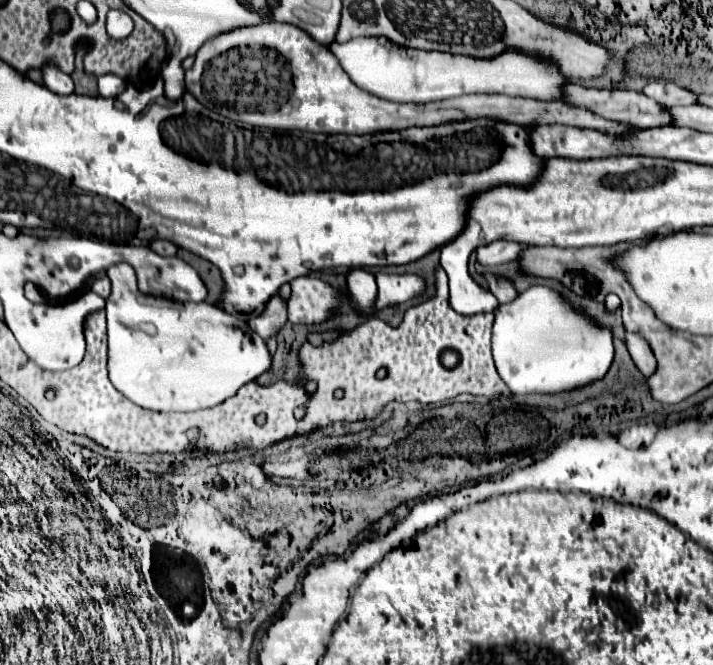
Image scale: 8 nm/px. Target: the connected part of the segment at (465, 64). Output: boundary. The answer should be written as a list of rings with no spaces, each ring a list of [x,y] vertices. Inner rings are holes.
[[[355,37],[347,43],[331,43],[329,49],[359,89],[395,103],[429,103],[467,93],[503,93],[509,97],[551,101],[555,95],[561,97],[561,87],[567,85],[567,79],[555,65],[515,55],[515,51],[507,51],[499,59],[467,59],[439,51],[411,51],[383,37]]]

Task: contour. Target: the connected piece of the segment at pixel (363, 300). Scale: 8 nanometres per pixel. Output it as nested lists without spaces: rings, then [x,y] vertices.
[[[353,269],[347,277],[347,287],[349,287],[355,303],[359,303],[359,307],[363,307],[361,313],[369,313],[371,303],[375,303],[375,295],[377,295],[373,273],[369,273],[365,269]]]

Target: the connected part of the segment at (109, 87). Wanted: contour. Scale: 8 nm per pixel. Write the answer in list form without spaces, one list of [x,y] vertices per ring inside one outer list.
[[[107,73],[107,75],[101,75],[101,77],[99,77],[99,95],[101,95],[101,97],[115,97],[115,95],[119,95],[123,89],[125,89],[125,81],[119,79],[117,75]]]

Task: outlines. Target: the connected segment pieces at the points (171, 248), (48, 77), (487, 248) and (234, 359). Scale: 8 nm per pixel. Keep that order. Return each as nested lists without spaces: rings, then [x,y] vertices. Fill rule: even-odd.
[[[153,239],[149,247],[159,255],[177,255],[177,249],[179,249],[175,243],[171,243],[167,239]]]
[[[43,67],[43,79],[45,79],[45,87],[49,87],[53,93],[59,93],[59,95],[73,93],[71,77],[63,71],[55,71],[55,67]]]
[[[497,241],[497,243],[489,243],[489,245],[483,245],[477,249],[477,261],[481,265],[487,265],[487,267],[493,267],[493,265],[501,265],[501,263],[509,263],[509,261],[515,261],[519,251],[523,249],[525,245],[519,245],[519,243],[507,243],[507,241]]]
[[[129,263],[111,265],[106,271],[111,279],[111,295],[107,297],[107,335],[109,335],[109,381],[129,401],[151,411],[199,411],[209,409],[225,399],[233,397],[245,383],[267,373],[273,365],[271,353],[265,341],[241,319],[225,313],[216,305],[201,302],[191,309],[177,309],[177,315],[166,315],[166,299],[155,297],[163,315],[135,315],[135,303],[147,307],[140,301],[144,294],[137,285],[135,271]]]

